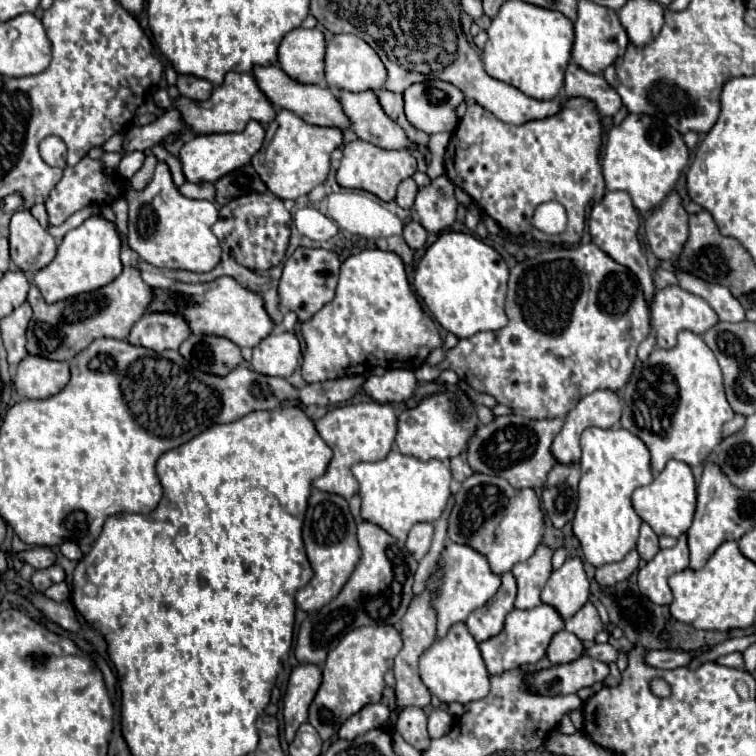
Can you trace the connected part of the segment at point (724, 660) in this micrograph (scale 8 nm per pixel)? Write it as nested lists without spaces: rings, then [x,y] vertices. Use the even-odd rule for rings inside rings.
[[[733,652],[733,654],[717,658],[717,664],[731,666],[731,668],[743,668],[743,656],[741,656],[741,652]]]

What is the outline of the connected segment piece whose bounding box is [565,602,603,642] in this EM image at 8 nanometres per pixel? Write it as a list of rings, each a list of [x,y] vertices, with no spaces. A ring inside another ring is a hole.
[[[587,602],[569,622],[565,622],[565,628],[573,632],[577,638],[581,638],[583,642],[591,642],[595,634],[603,630],[603,624],[597,614],[597,608],[591,602]]]

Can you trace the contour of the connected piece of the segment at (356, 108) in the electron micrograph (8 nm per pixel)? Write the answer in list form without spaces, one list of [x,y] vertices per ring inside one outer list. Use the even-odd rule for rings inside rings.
[[[337,92],[341,106],[345,114],[349,116],[353,124],[353,132],[365,140],[371,142],[383,150],[403,150],[411,148],[411,140],[407,138],[405,130],[395,124],[383,108],[379,106],[379,100],[375,92]]]

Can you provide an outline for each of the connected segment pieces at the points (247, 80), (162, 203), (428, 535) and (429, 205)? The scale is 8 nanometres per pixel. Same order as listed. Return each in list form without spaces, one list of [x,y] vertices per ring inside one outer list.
[[[229,72],[225,82],[213,88],[213,94],[205,102],[191,102],[187,98],[175,100],[175,106],[181,110],[185,122],[193,128],[195,134],[213,134],[213,132],[241,132],[249,120],[257,120],[259,124],[269,124],[277,116],[277,110],[269,102],[269,98],[261,92],[253,74]]]
[[[157,162],[153,180],[145,190],[127,190],[125,200],[129,202],[129,248],[145,262],[167,270],[189,270],[197,274],[209,272],[219,264],[221,246],[211,232],[211,226],[219,218],[217,206],[209,200],[189,200],[179,194],[165,162]]]
[[[415,524],[409,532],[409,538],[407,538],[407,550],[411,552],[411,556],[415,560],[421,560],[427,552],[429,552],[429,546],[431,546],[431,538],[433,538],[433,524]]]
[[[439,176],[429,186],[419,190],[413,208],[419,214],[419,222],[427,232],[441,234],[455,222],[457,200],[453,190],[455,186],[447,176]]]

